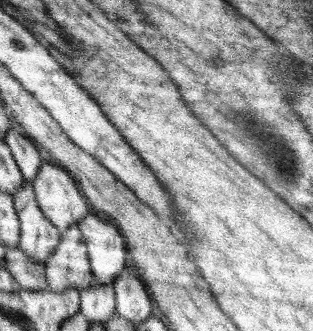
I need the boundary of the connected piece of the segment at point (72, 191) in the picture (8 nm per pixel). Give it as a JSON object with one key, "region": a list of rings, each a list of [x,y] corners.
{"region":[[[47,160],[41,162],[33,180],[33,190],[42,214],[60,234],[81,222],[90,211],[73,178],[61,166]]]}

